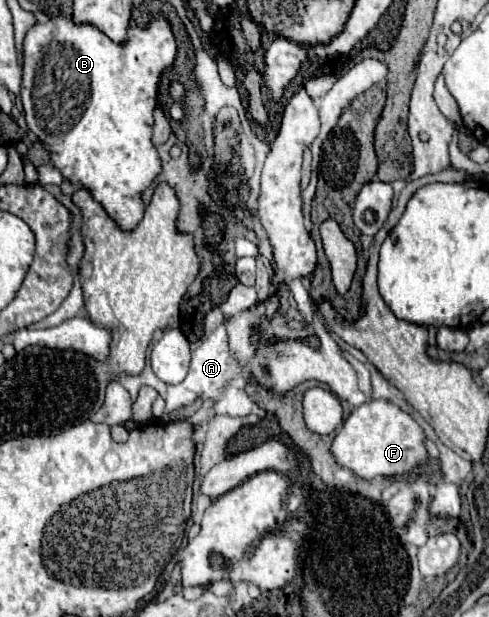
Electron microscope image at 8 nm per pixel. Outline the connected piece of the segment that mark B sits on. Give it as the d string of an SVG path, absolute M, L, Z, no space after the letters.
M54 16L46 24L34 24L24 40L22 104L28 128L50 152L50 166L58 168L70 184L84 188L108 212L116 226L132 232L144 216L142 192L162 172L162 162L152 144L152 112L160 74L174 64L176 42L166 18L154 18L146 30L132 26L124 46L102 36L98 28L70 24L70 16Z

